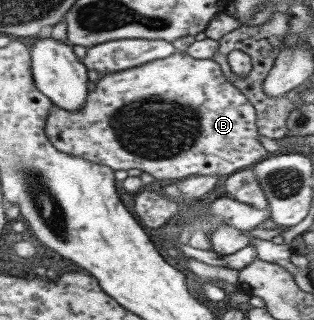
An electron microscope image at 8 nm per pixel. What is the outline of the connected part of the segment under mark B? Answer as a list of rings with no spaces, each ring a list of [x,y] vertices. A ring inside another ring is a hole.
[[[175,52],[166,58],[152,60],[152,62],[138,65],[137,67],[128,67],[120,72],[113,72],[99,76],[98,81],[94,84],[94,90],[87,92],[84,104],[74,112],[58,108],[52,105],[47,112],[44,125],[44,134],[50,141],[50,144],[58,151],[85,158],[88,162],[101,164],[111,168],[112,170],[130,170],[130,168],[138,168],[141,172],[150,174],[156,180],[172,180],[183,179],[187,176],[222,176],[222,174],[232,174],[234,171],[243,169],[245,166],[251,166],[262,158],[267,157],[266,149],[260,145],[255,125],[255,110],[253,106],[246,100],[246,97],[226,80],[226,77],[219,69],[219,64],[213,60],[192,58],[183,52]]]

